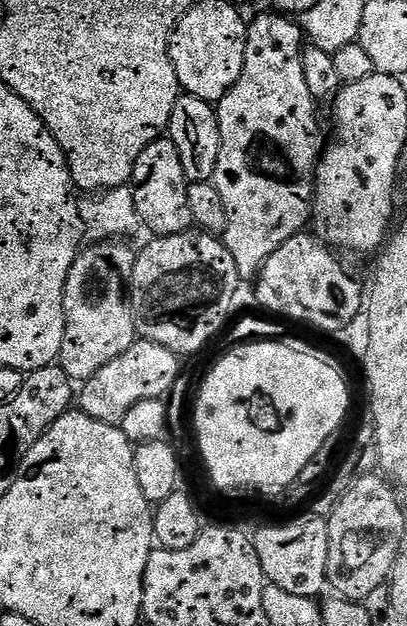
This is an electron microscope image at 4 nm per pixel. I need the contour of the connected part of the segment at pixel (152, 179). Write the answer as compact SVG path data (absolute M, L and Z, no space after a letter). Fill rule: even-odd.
M160 137L137 157L137 165L131 174L131 183L135 196L136 211L144 228L155 231L156 236L181 235L192 230L189 213L189 193L185 165L181 165L181 153L177 153L177 145L173 145L170 137Z

